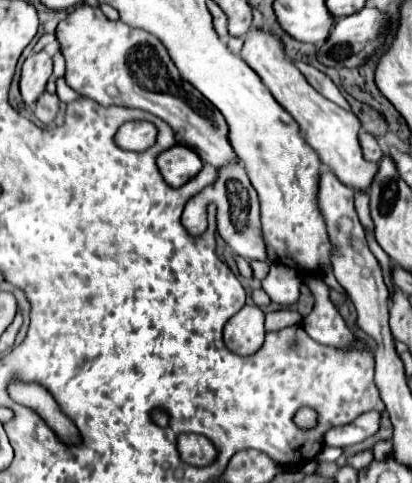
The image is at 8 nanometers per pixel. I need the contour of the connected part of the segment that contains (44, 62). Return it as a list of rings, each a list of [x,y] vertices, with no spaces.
[[[46,51],[30,55],[22,65],[20,93],[26,105],[34,105],[36,99],[46,91],[46,81],[52,75],[52,57]]]

